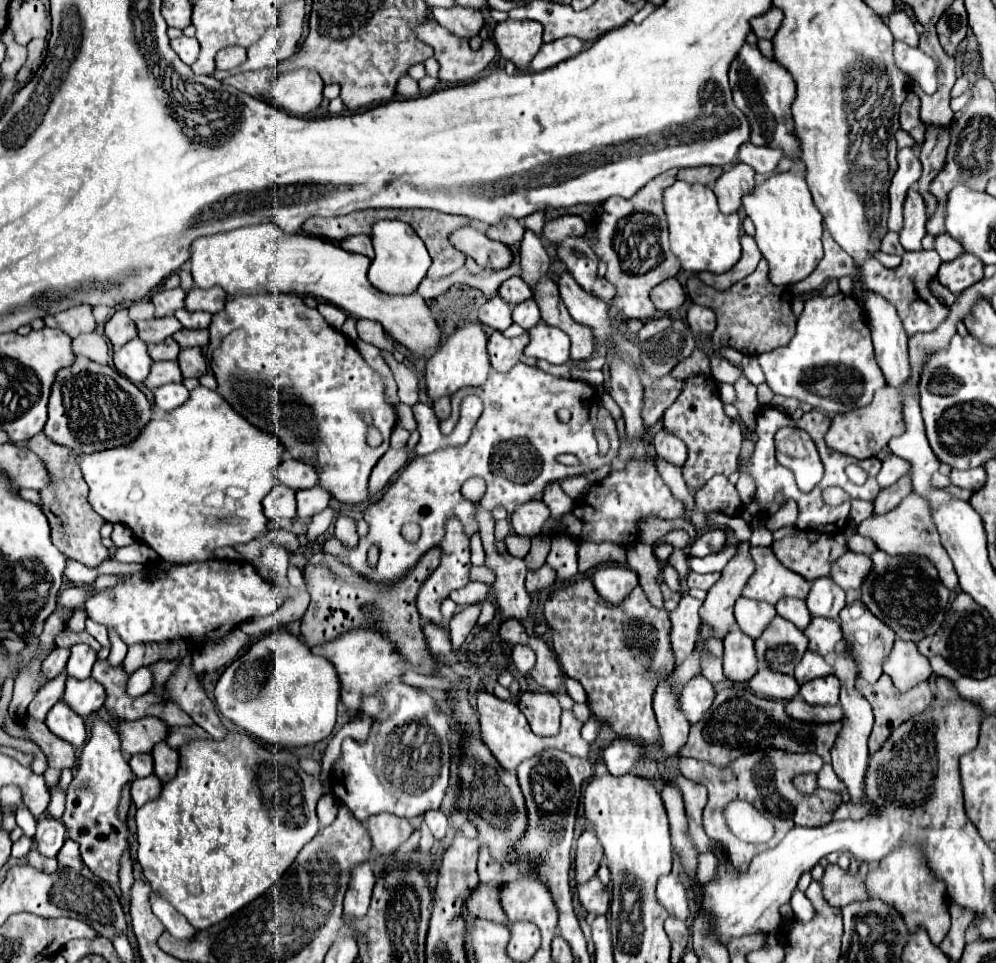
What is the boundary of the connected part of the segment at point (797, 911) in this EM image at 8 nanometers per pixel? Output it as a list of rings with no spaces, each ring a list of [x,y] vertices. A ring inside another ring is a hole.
[[[801,892],[801,898],[797,902],[791,902],[791,904],[793,904],[793,914],[795,914],[797,920],[803,920],[805,922],[805,920],[811,920],[813,918],[813,906],[807,900],[805,892]]]

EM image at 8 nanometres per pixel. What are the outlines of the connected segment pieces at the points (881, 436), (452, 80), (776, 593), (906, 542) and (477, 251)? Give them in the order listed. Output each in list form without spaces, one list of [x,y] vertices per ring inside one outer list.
[[[885,386],[875,392],[875,398],[869,406],[857,408],[857,410],[845,412],[845,414],[837,414],[831,420],[831,426],[825,434],[827,446],[831,446],[833,450],[837,450],[841,454],[853,456],[857,460],[875,456],[879,450],[883,450],[887,446],[889,438],[899,436],[903,432],[903,416],[901,416],[903,394],[905,394],[903,390],[895,390],[891,386]]]
[[[427,18],[423,24],[415,26],[415,36],[425,42],[427,46],[431,46],[435,50],[435,58],[441,66],[439,70],[439,80],[447,82],[447,84],[463,84],[463,82],[473,82],[483,70],[485,66],[493,60],[493,56],[497,53],[497,48],[491,38],[484,41],[481,48],[475,52],[469,46],[467,38],[459,38],[455,34],[451,34],[447,28],[443,28],[441,24],[437,24],[435,20]]]
[[[749,548],[749,554],[755,562],[755,572],[751,574],[749,582],[743,588],[743,596],[753,600],[763,600],[775,604],[783,596],[793,598],[807,598],[809,582],[787,570],[773,554],[771,548]]]
[[[909,494],[895,510],[891,510],[889,514],[885,516],[873,516],[873,518],[867,518],[859,524],[857,532],[861,536],[867,536],[871,538],[877,548],[885,550],[887,554],[891,556],[897,556],[897,554],[903,554],[903,556],[909,556],[909,554],[917,554],[917,556],[927,556],[939,570],[939,578],[941,582],[947,586],[947,588],[955,588],[957,586],[957,574],[953,570],[953,564],[949,560],[949,556],[945,554],[941,542],[939,542],[939,534],[937,534],[937,528],[933,526],[931,522],[931,510],[927,508],[929,504],[923,502],[917,494]]]
[[[463,226],[451,234],[451,244],[465,256],[471,256],[483,268],[507,268],[513,262],[511,250],[495,240],[489,240],[485,232],[475,226]]]

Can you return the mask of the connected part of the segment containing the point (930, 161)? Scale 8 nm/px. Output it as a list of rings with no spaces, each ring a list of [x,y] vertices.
[[[927,126],[927,134],[925,134],[925,140],[923,140],[921,150],[919,150],[919,160],[923,164],[923,174],[921,174],[917,184],[919,184],[919,192],[925,198],[929,216],[933,214],[933,210],[937,206],[937,200],[929,194],[927,186],[939,174],[939,170],[943,168],[949,142],[951,142],[949,126],[947,128],[943,128],[943,126]]]

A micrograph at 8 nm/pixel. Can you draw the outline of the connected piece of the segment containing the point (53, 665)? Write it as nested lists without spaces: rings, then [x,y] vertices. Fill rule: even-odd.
[[[55,648],[45,660],[43,660],[43,666],[41,666],[41,672],[45,678],[55,678],[59,676],[63,670],[65,670],[65,664],[69,660],[69,650],[67,648]]]

